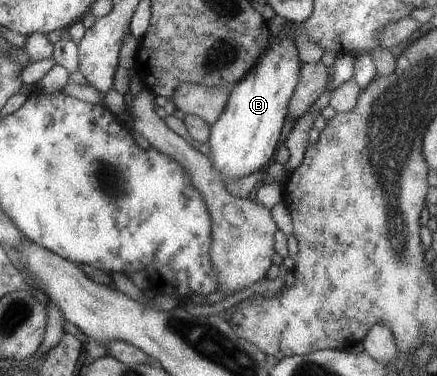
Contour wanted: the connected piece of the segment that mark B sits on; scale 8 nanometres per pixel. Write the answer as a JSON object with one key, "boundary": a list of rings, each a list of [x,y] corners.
{"boundary":[[[273,38],[271,46],[257,60],[257,66],[253,66],[253,70],[249,70],[249,74],[245,74],[245,78],[241,78],[237,84],[233,85],[223,114],[219,116],[217,122],[210,126],[210,136],[207,142],[210,146],[211,166],[217,174],[221,174],[224,182],[237,181],[250,176],[275,161],[276,151],[281,146],[281,133],[287,119],[289,100],[297,86],[297,74],[299,74],[302,64],[297,46],[293,41],[287,40],[287,38],[281,38],[281,40]]]}

